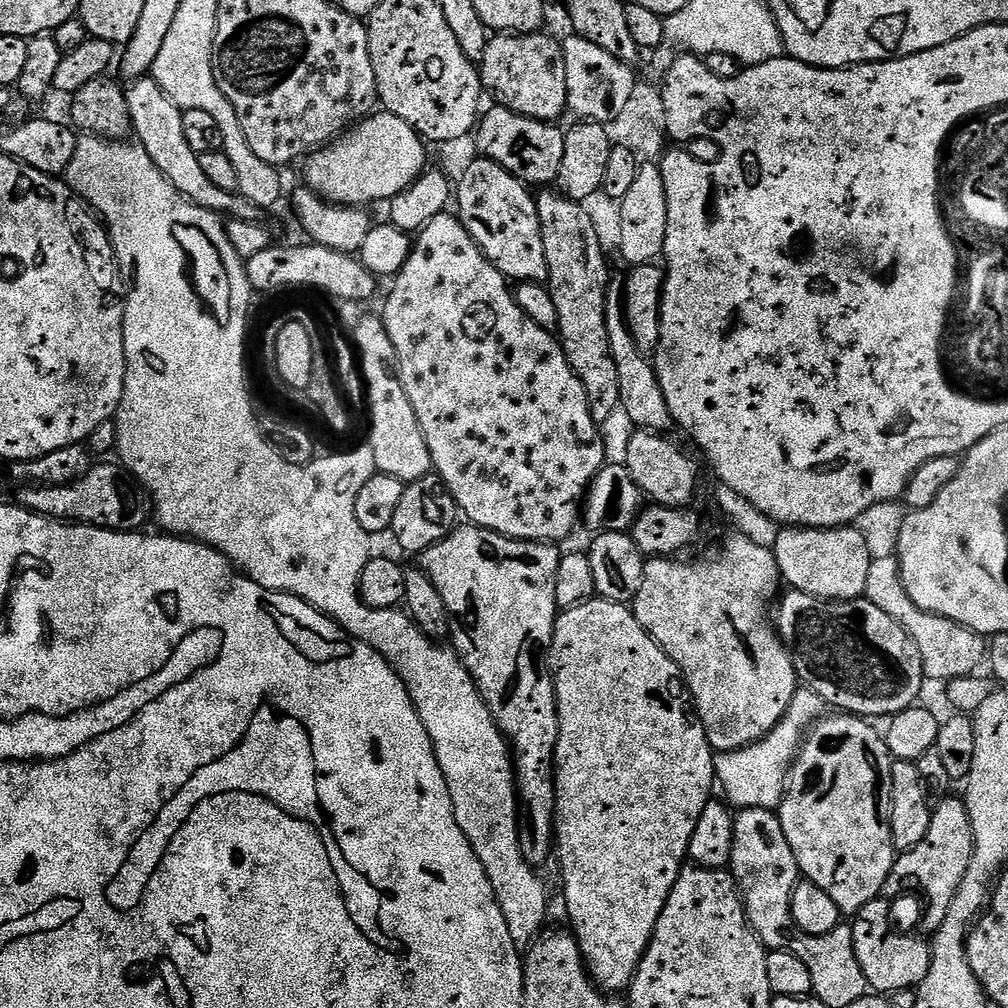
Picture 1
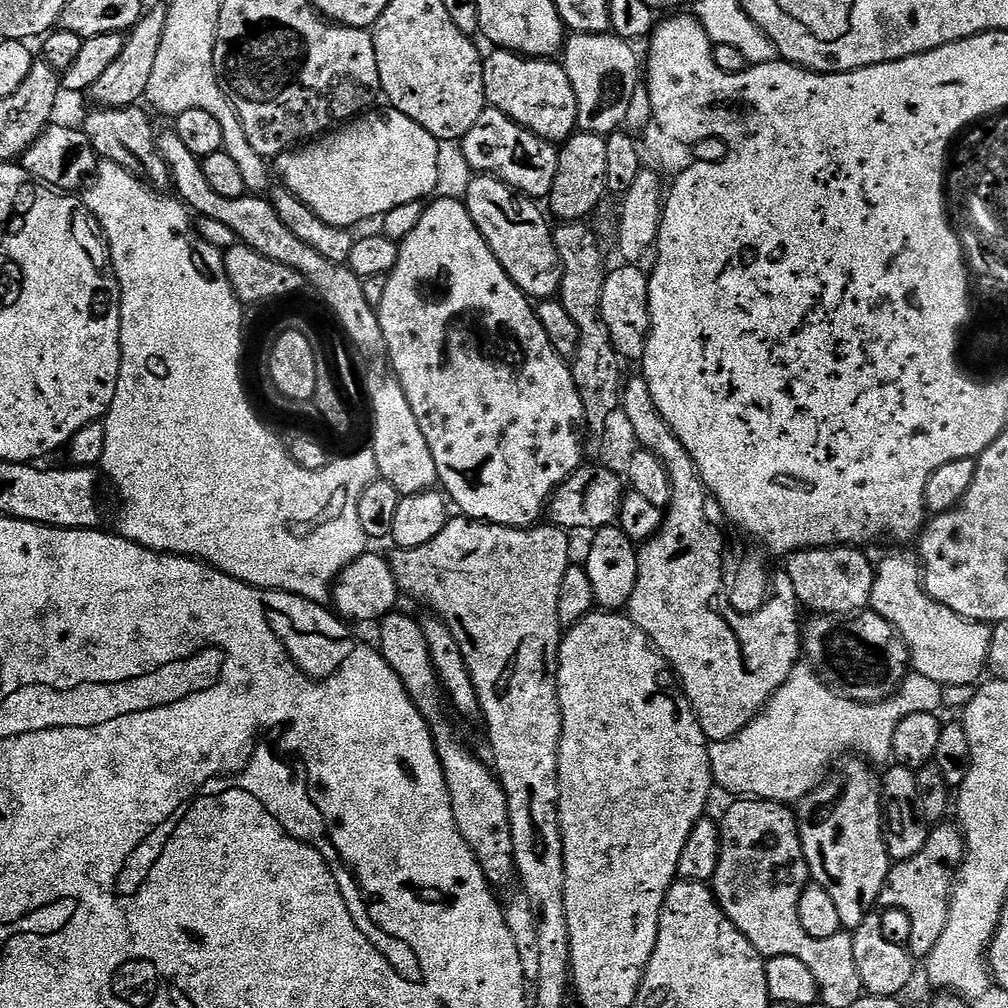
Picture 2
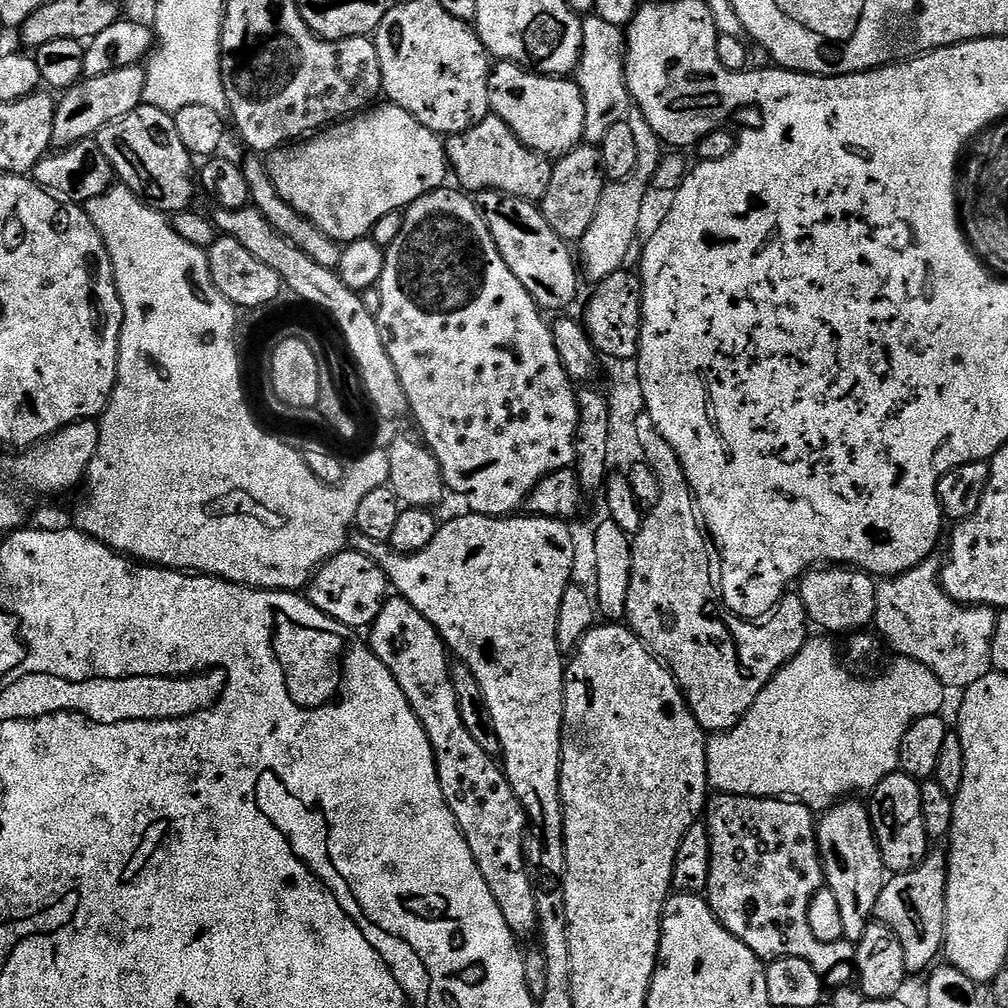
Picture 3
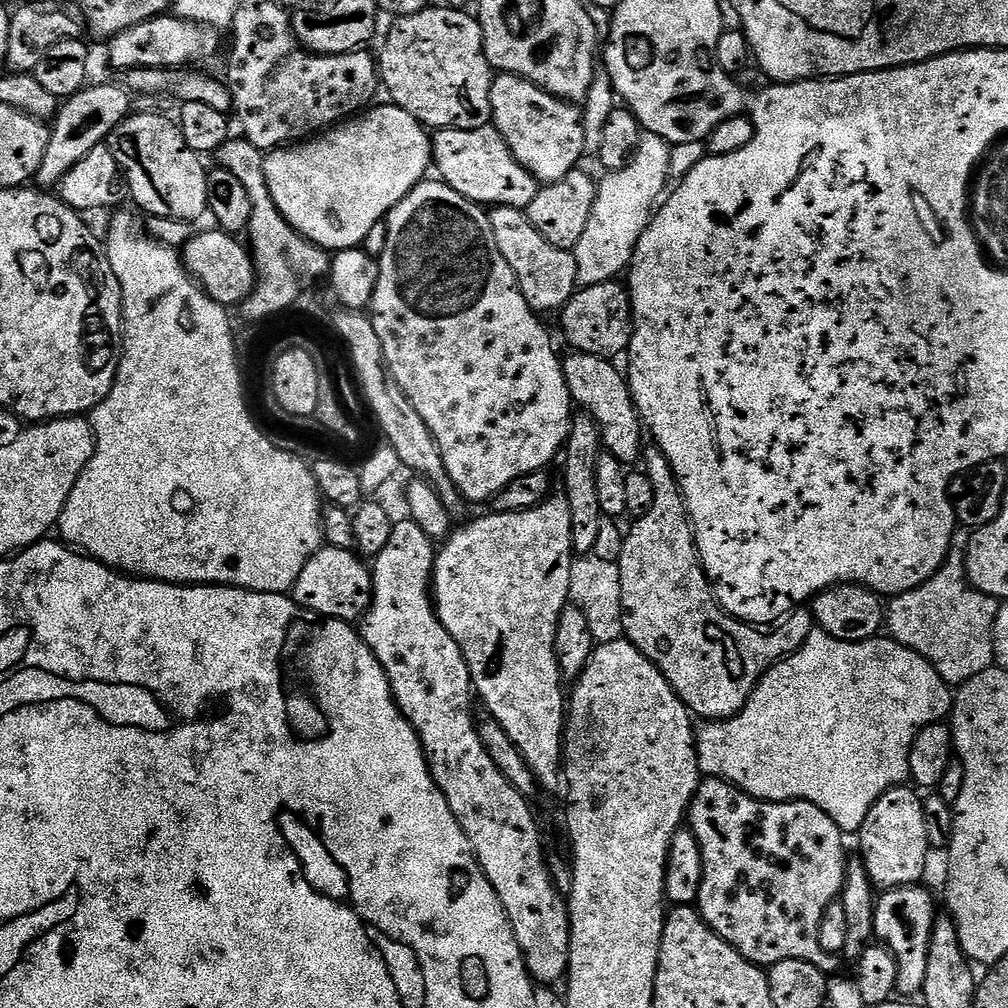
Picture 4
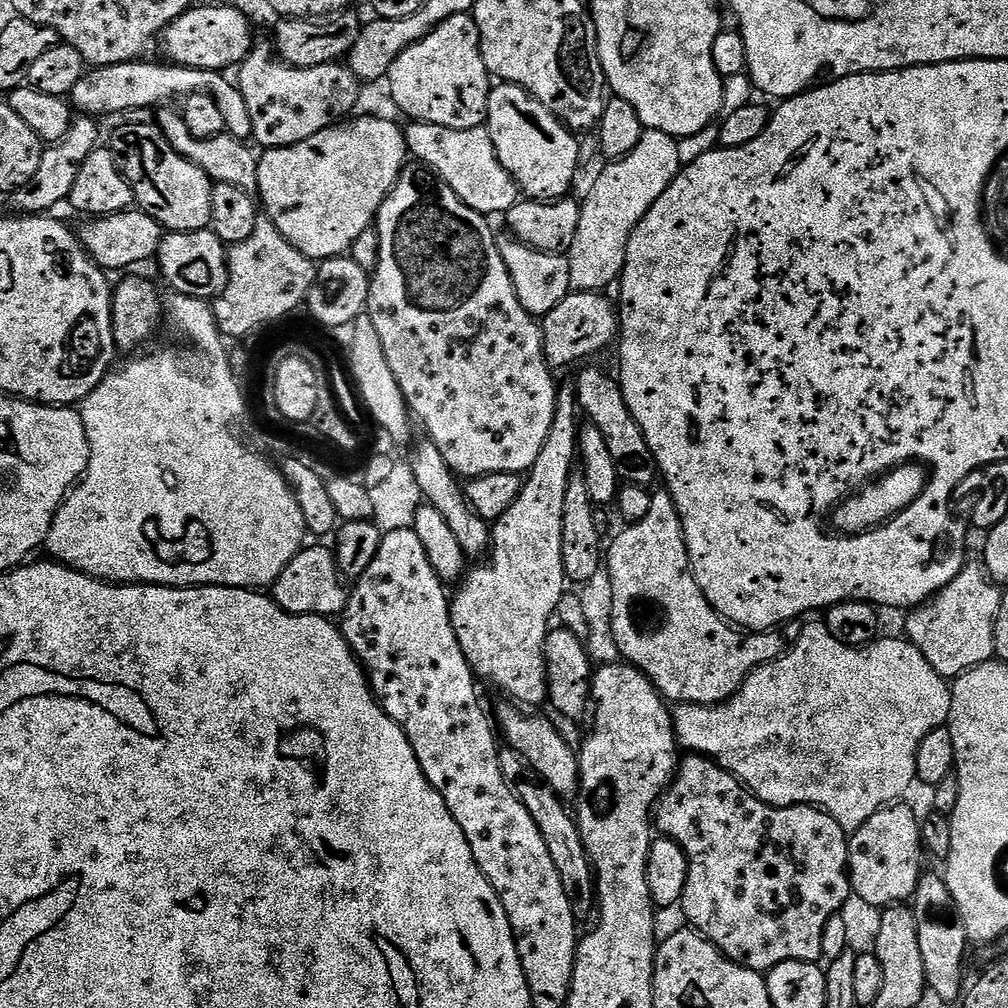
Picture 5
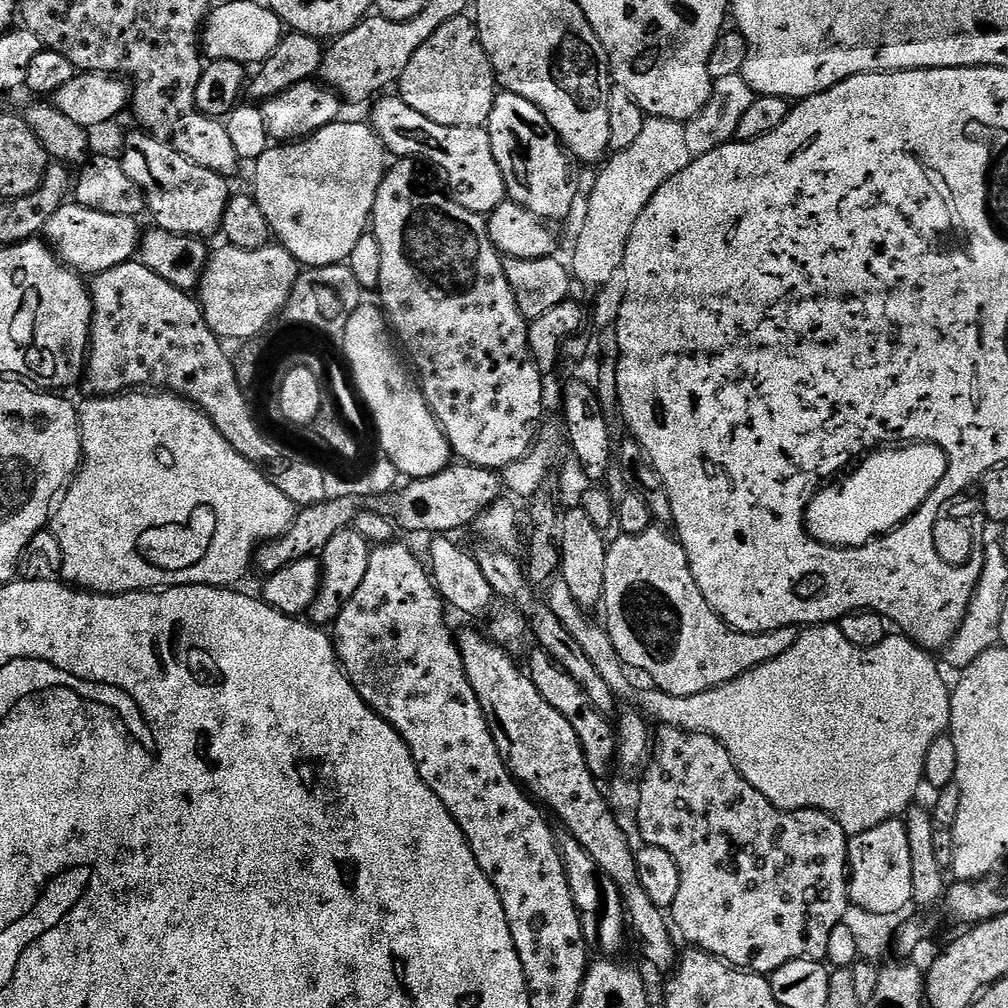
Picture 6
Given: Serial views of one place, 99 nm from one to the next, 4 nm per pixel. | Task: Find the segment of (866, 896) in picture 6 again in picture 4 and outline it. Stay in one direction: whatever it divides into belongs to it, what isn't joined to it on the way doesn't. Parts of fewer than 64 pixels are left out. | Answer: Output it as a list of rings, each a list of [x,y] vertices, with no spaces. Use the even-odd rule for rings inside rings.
[[[912,786],[892,788],[874,802],[866,822],[862,822],[858,833],[860,856],[866,874],[872,879],[876,890],[901,888],[923,881],[928,868],[930,847],[927,840],[926,814],[921,793]]]

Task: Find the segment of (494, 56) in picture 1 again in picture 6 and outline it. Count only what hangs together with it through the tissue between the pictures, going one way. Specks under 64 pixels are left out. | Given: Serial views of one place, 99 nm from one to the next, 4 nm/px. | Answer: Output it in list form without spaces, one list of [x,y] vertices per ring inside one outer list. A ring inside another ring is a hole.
[[[501,91],[490,110],[486,127],[490,134],[490,146],[494,150],[494,162],[498,162],[498,170],[502,170],[502,178],[506,182],[507,199],[530,210],[530,214],[542,221],[557,222],[556,220],[566,219],[576,204],[578,184],[574,179],[574,172],[572,176],[571,166],[568,165],[570,157],[550,122],[546,122],[546,114],[542,114],[542,110],[534,106],[534,102],[526,102],[526,98],[513,92]]]

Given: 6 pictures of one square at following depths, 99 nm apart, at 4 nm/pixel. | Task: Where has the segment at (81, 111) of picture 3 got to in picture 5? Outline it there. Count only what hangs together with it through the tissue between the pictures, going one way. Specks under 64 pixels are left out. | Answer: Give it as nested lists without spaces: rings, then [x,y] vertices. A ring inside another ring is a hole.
[[[83,114],[77,115],[72,121],[70,130],[66,138],[62,138],[56,144],[50,144],[45,147],[42,154],[42,166],[26,186],[22,186],[17,192],[11,193],[12,200],[11,211],[25,216],[38,216],[48,214],[53,211],[55,204],[64,204],[68,199],[70,190],[74,190],[74,181],[78,179],[78,170],[86,158],[101,143],[100,128],[95,119]]]

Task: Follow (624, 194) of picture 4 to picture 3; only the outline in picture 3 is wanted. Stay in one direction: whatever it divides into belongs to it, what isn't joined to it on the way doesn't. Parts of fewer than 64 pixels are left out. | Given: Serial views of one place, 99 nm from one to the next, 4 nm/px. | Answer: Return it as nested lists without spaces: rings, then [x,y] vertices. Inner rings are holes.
[[[632,110],[627,114],[626,123],[630,126],[630,130],[634,130],[634,138],[638,141],[638,166],[634,170],[634,174],[628,179],[605,183],[604,193],[598,202],[598,214],[594,218],[594,222],[590,222],[590,230],[586,230],[584,237],[578,241],[578,256],[582,261],[583,275],[585,272],[592,279],[592,282],[605,280],[610,274],[621,271],[630,246],[638,238],[636,231],[640,228],[640,215],[644,212],[644,187],[647,189],[651,185],[655,171],[660,167],[662,141],[660,137],[654,134],[650,122],[646,122],[646,118],[639,110]]]

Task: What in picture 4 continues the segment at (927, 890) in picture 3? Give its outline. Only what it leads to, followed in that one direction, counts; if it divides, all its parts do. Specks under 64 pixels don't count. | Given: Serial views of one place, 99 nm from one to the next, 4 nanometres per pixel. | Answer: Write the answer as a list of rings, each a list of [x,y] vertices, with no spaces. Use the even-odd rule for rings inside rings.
[[[920,884],[890,888],[879,893],[874,914],[874,936],[894,954],[898,966],[896,991],[901,997],[919,997],[923,993],[931,932],[937,917],[931,894]]]

